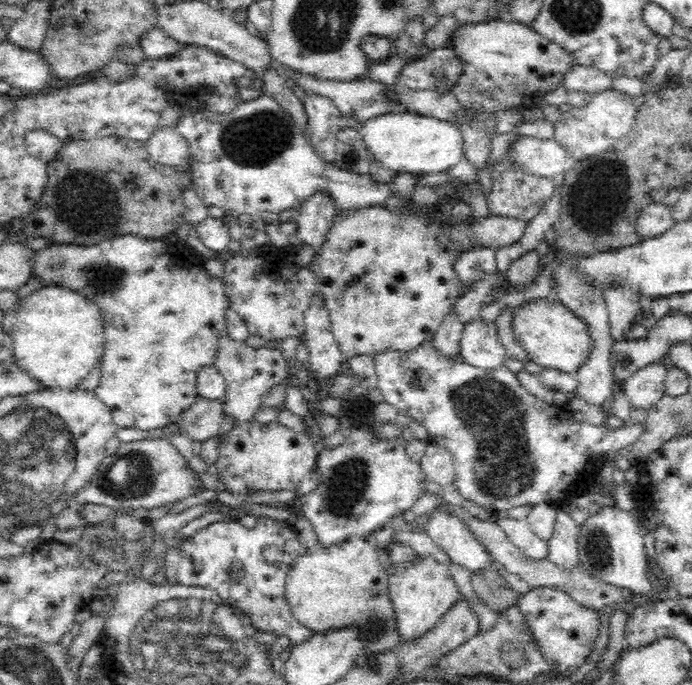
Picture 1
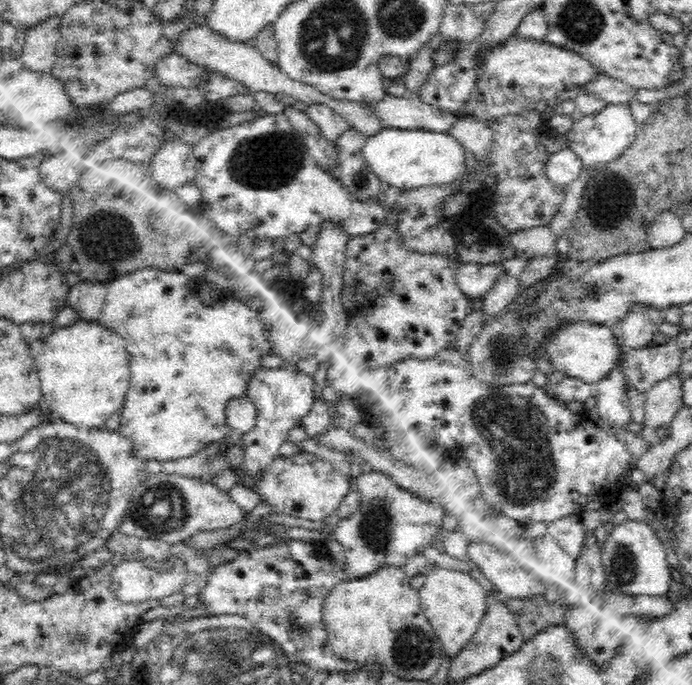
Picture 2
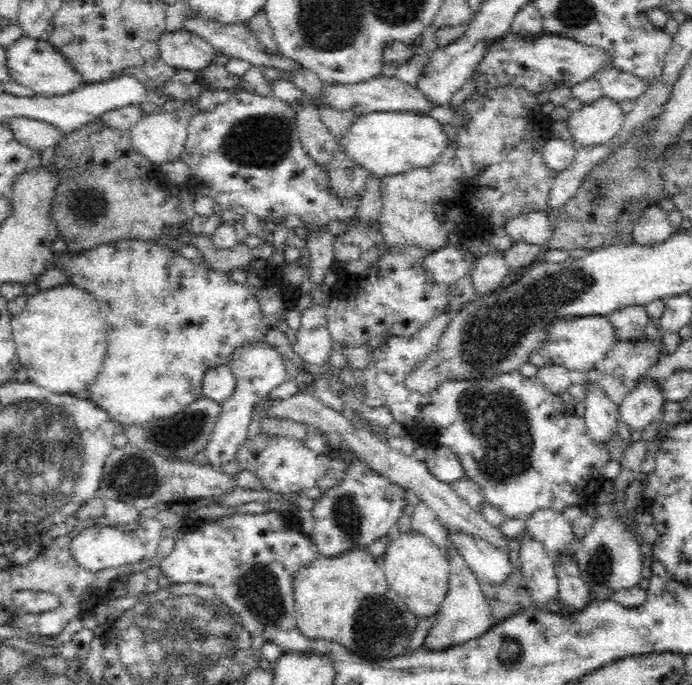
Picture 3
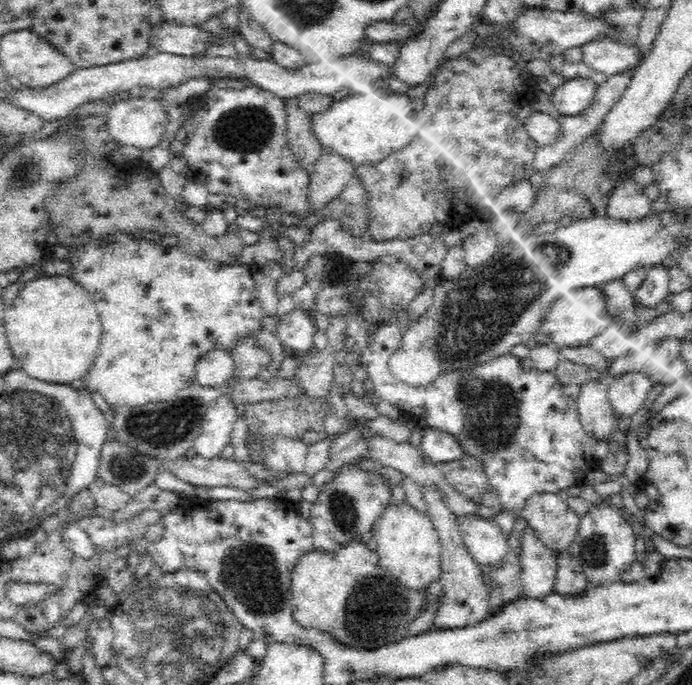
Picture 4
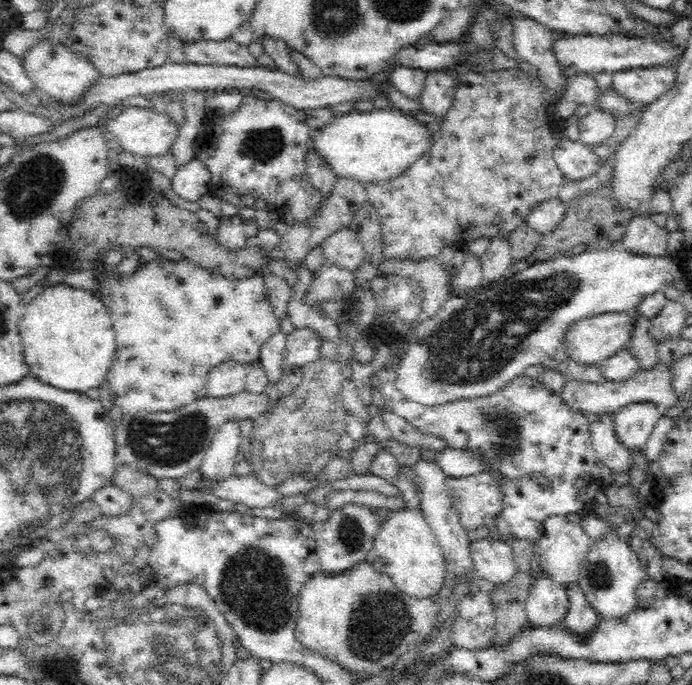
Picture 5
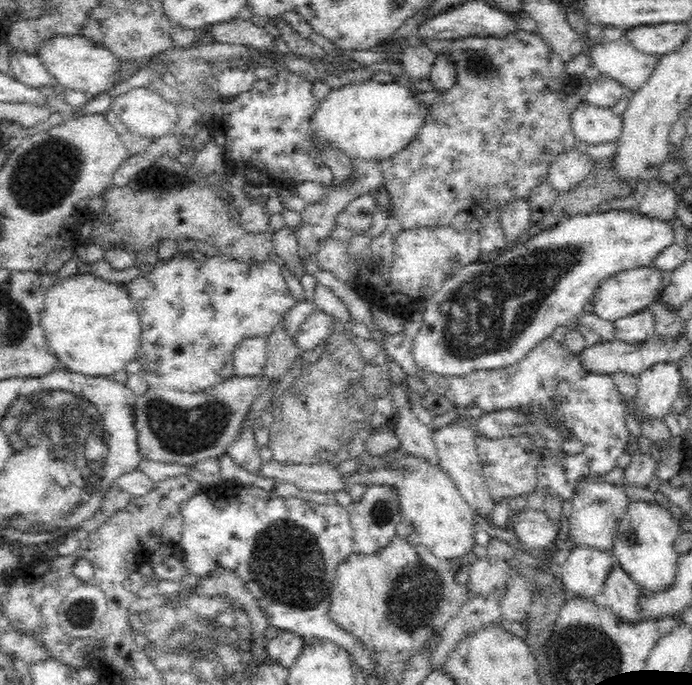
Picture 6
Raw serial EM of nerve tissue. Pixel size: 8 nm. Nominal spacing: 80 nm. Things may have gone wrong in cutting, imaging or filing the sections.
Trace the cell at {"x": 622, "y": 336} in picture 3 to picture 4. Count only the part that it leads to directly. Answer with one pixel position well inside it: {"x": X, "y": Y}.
{"x": 622, "y": 308}

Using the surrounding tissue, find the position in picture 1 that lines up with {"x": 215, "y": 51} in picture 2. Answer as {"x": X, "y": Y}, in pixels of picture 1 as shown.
{"x": 209, "y": 28}

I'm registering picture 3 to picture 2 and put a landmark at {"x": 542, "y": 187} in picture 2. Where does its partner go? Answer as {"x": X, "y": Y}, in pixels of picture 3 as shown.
{"x": 531, "y": 175}

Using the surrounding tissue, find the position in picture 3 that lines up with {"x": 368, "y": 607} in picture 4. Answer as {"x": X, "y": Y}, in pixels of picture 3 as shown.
{"x": 372, "y": 623}

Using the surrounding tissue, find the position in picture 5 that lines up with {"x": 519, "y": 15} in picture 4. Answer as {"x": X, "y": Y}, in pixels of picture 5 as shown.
{"x": 544, "y": 41}

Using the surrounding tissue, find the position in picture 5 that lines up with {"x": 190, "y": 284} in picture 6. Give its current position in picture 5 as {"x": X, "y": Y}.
{"x": 171, "y": 302}

